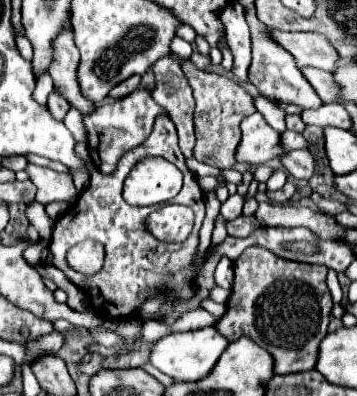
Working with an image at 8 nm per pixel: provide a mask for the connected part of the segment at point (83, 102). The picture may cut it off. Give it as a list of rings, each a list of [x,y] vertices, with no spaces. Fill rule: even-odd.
[[[64,29],[52,43],[54,47],[54,57],[50,63],[50,75],[54,79],[54,85],[60,87],[60,93],[80,109],[80,113],[92,111],[96,105],[88,103],[88,99],[82,99],[80,91],[78,91],[78,83],[76,83],[76,67],[78,67],[78,59],[80,53],[74,45],[74,31]]]

